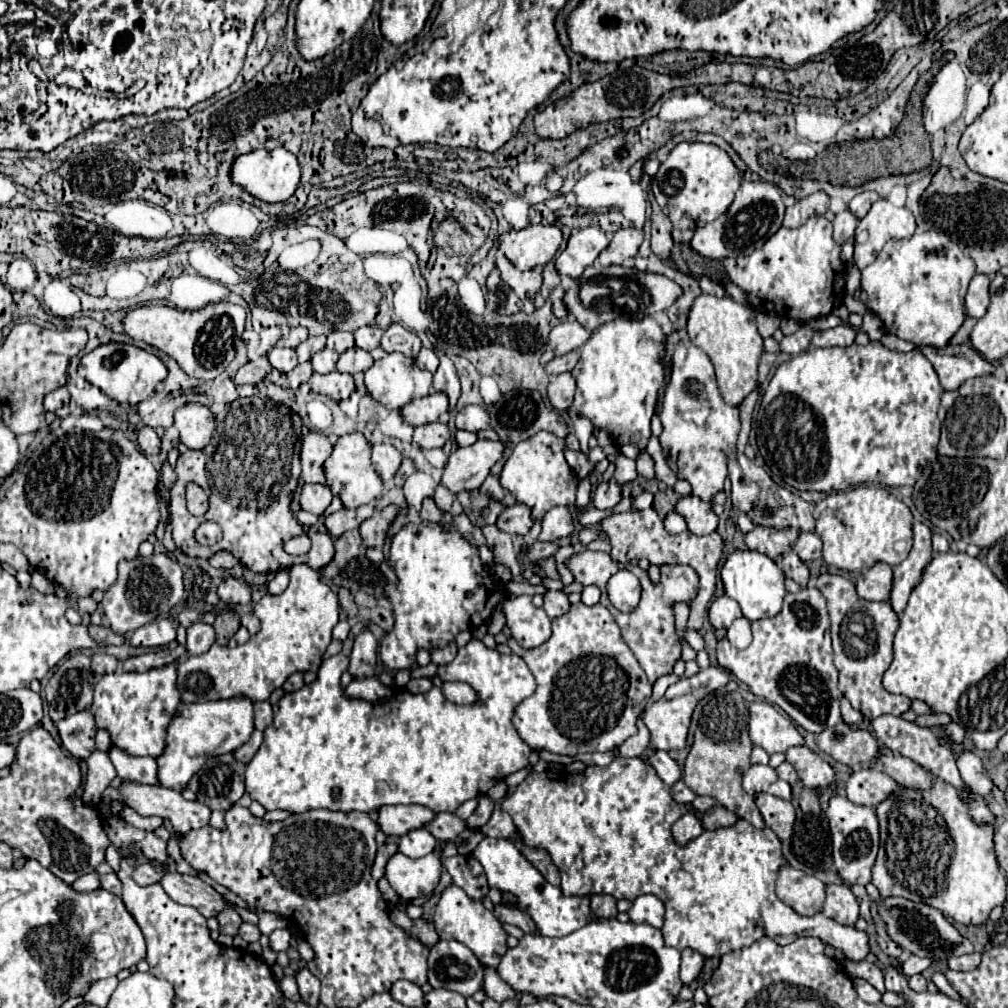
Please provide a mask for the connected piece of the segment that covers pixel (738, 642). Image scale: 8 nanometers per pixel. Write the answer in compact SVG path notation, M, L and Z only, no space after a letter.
M743 616L743 618L737 618L729 630L727 630L727 640L737 646L737 648L747 648L753 640L753 634L751 634L751 622Z

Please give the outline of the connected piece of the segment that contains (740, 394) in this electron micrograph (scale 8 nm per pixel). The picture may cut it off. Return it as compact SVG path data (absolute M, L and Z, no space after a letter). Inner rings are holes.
M701 294L699 298L695 298L689 312L687 330L691 342L711 358L717 374L719 392L725 402L729 406L739 406L757 384L757 366L763 354L763 338L757 330L753 310L745 304L737 304L733 298Z

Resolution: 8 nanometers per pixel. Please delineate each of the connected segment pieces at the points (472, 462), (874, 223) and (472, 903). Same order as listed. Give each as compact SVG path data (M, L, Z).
M477 440L473 446L451 452L441 484L451 492L475 490L487 478L491 466L501 460L505 444L501 440Z
M879 198L869 214L855 230L853 262L859 270L869 266L891 238L911 238L915 232L915 218L907 208L897 208L889 200Z
M451 884L443 892L443 896L437 904L437 910L433 914L433 920L435 920L435 926L437 926L437 932L439 932L441 940L463 942L467 948L473 950L473 954L485 966L497 966L497 962L501 960L501 956L507 950L507 932L503 930L503 924L493 916L491 910L487 910L481 902L469 898L455 884Z

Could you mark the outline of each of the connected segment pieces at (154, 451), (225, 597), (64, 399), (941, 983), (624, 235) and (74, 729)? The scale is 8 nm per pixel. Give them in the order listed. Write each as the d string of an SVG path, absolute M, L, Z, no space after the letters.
M143 426L143 428L139 430L137 442L139 442L139 448L141 448L147 456L157 456L159 450L161 450L161 438L159 438L159 436L155 434L155 430L149 428L149 426Z
M233 576L225 578L219 584L217 594L219 594L219 598L225 604L249 604L251 602L251 588L249 588L249 584L243 582L243 580L237 580Z
M65 386L48 393L44 397L44 409L46 411L55 412L57 409L68 405L70 402L70 393Z
M937 972L937 974L933 974L933 982L937 984L937 988L945 994L945 996L949 996L949 998L953 998L953 1000L963 1000L953 988L951 988L951 984L947 982L947 978L941 974L941 972Z
M625 228L617 230L609 246L599 254L597 262L601 266L611 266L611 264L623 264L625 258L631 258L637 254L639 246L643 242L643 232L637 228Z
M81 710L73 716L67 716L63 720L59 720L57 724L63 748L79 758L79 760L87 760L91 756L91 752L95 750L95 734L97 734L97 726L95 726L95 718L89 710Z

